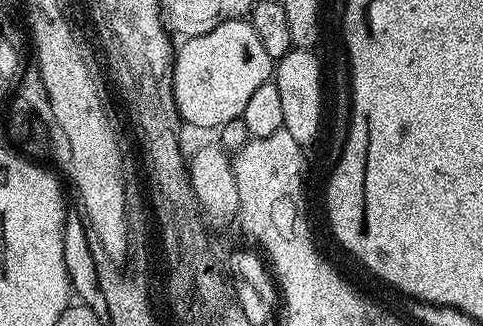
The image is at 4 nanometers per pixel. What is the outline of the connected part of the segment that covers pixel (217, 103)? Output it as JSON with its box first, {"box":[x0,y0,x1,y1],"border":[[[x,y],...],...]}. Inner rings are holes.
{"box":[172,20,274,130],"border":[[[237,20],[218,24],[202,36],[194,36],[185,44],[182,52],[175,56],[172,67],[173,95],[176,98],[180,117],[185,123],[197,126],[200,130],[216,130],[219,126],[228,126],[232,121],[243,119],[246,103],[254,96],[257,88],[269,81],[274,74],[274,59],[266,56],[266,48],[258,41],[258,32],[254,32],[251,21]]]}

